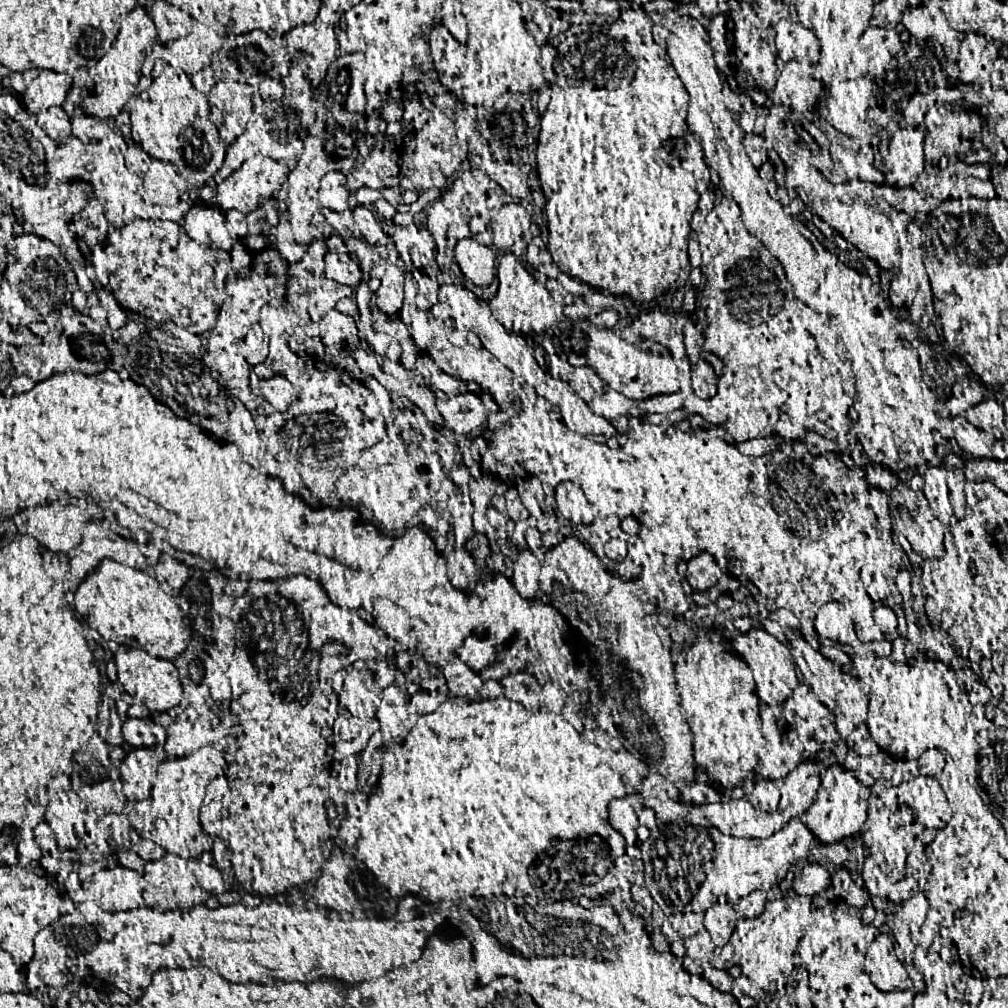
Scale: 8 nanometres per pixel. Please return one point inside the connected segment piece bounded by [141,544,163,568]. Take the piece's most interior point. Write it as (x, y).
(153, 555)

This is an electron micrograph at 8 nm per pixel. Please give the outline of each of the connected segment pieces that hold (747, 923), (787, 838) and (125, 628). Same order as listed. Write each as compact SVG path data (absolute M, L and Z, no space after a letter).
M791 896L791 898L767 902L761 914L737 922L729 940L721 946L721 956L719 956L721 966L729 968L737 964L743 976L757 982L765 992L775 994L789 980L795 950L807 924L809 924L809 902L805 898Z
M791 820L789 824L785 824L779 832L775 832L773 836L765 838L765 840L745 840L745 838L735 838L735 836L725 836L721 834L717 828L713 826L693 826L687 822L667 822L663 826L663 822L655 824L651 828L651 834L645 842L641 842L641 860L645 864L643 870L643 880L645 886L649 890L649 896L653 898L655 906L659 910L663 910L663 914L669 918L675 912L685 912L685 910L693 910L693 912L701 912L707 906L721 902L721 904L735 904L741 896L753 892L753 890L761 890L767 892L771 886L775 886L777 882L785 880L785 874L789 872L789 868L799 862L799 860L815 860L815 862L831 862L831 864L839 867L845 867L848 870L861 869L865 854L869 854L869 838L877 838L877 844L885 838L885 830L869 829L863 833L859 832L847 838L845 842L835 842L835 844L821 844L809 830L805 824L801 824L799 820Z
M103 560L89 576L87 580L77 588L75 594L75 606L77 612L105 638L105 640L115 640L119 644L125 646L139 646L145 652L157 656L157 658L173 658L175 654L179 654L181 650L187 648L189 642L189 634L184 624L185 616L175 598L167 592L163 592L161 584L155 580L155 576L149 576L147 572L135 570L131 566L125 566L117 560Z

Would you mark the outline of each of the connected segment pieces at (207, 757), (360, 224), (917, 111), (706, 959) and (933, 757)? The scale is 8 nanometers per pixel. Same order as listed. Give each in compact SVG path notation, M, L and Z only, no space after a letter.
M203 746L189 756L171 758L159 766L159 780L150 796L133 804L123 804L119 818L129 828L135 828L141 838L161 846L167 854L177 854L179 858L201 858L205 850L211 850L215 838L201 830L199 808L205 798L207 784L221 776L225 766L224 752L219 752L215 746Z
M355 206L355 226L361 232L361 238L371 245L387 244L390 237L385 237L379 221L367 208L357 208Z
M915 94L907 102L907 108L905 108L905 120L907 120L907 124L911 128L919 128L923 124L923 118L927 114L927 108L929 108L927 94Z
M705 930L697 932L695 936L683 938L685 954L699 966L707 966L711 962L711 952L713 952L713 942Z
M925 750L917 760L919 776L933 776L937 778L943 770L943 756L937 750Z

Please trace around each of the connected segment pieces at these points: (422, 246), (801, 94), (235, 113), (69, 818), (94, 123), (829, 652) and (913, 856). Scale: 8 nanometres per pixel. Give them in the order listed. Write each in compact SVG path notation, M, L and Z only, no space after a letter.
M413 224L397 226L391 238L407 272L421 270L433 258L433 240L423 228Z
M789 60L773 88L773 102L793 106L799 112L811 110L825 96L825 82L813 80L813 66L801 60Z
M219 80L207 94L211 118L221 138L231 144L263 112L263 100L257 88L231 80Z
M71 790L55 792L51 796L45 822L55 832L61 850L77 850L83 846L83 836L85 836L83 810L77 796Z
M75 110L71 114L71 134L83 142L89 140L99 140L103 134L107 132L107 128L103 126L103 122L95 116L85 116L79 110Z
M821 644L821 648L819 648L819 652L825 656L825 658L829 658L835 666L845 666L845 664L851 664L851 658L845 654L845 652L841 652L839 648L835 648L835 646L825 646L825 644Z
M916 839L915 847L909 852L907 856L907 874L916 874L919 868L921 867L921 861L918 858L919 851L924 850L925 845L919 840Z

